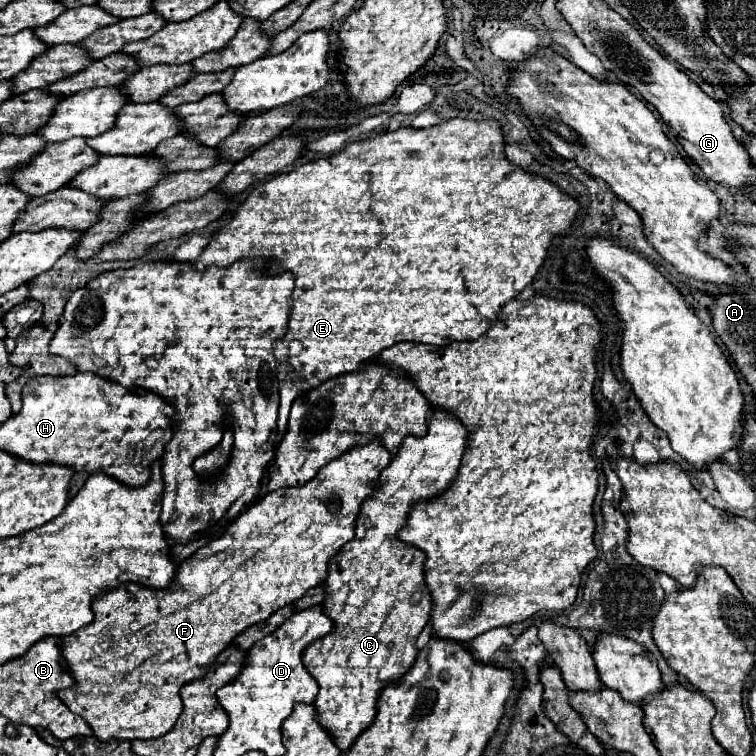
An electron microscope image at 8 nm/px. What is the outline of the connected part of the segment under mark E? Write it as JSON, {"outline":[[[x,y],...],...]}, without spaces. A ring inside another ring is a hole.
{"outline":[[[448,120],[432,128],[414,130],[414,128],[398,128],[394,132],[384,132],[378,136],[372,136],[368,140],[354,142],[340,150],[338,154],[332,154],[328,158],[312,160],[288,174],[274,176],[268,182],[262,182],[256,186],[250,196],[238,206],[234,216],[226,226],[222,226],[216,234],[212,234],[208,246],[194,262],[196,270],[206,270],[208,266],[232,266],[238,260],[244,258],[262,258],[266,260],[266,272],[292,272],[296,286],[292,292],[292,316],[290,326],[286,334],[278,340],[274,340],[272,352],[278,360],[278,382],[280,382],[280,418],[278,418],[278,436],[284,436],[286,424],[288,424],[288,412],[298,398],[298,394],[306,390],[314,390],[314,386],[320,386],[322,382],[354,372],[358,370],[364,360],[376,358],[384,348],[394,346],[398,342],[420,342],[420,344],[432,344],[432,346],[446,346],[448,342],[456,340],[476,340],[482,336],[490,324],[496,318],[496,312],[516,298],[536,276],[538,268],[542,266],[546,258],[546,250],[552,242],[552,238],[558,232],[566,232],[578,212],[578,202],[572,200],[568,194],[564,194],[558,186],[548,182],[542,176],[528,174],[520,166],[514,166],[504,156],[504,136],[502,128],[496,120]]]}

